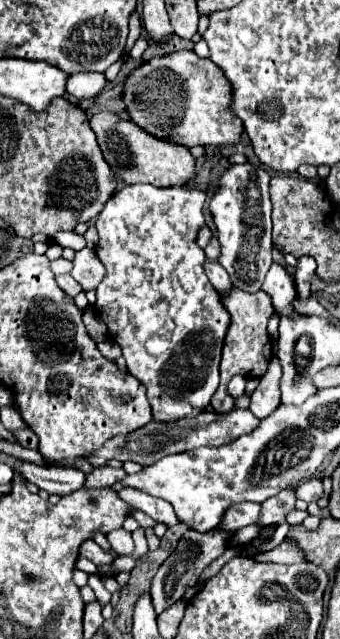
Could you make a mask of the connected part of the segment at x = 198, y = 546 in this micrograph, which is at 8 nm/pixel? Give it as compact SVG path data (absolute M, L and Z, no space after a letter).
M188 529L184 533L184 537L180 539L176 551L160 565L158 573L152 579L152 587L150 587L152 605L154 605L154 609L156 609L158 615L172 605L172 603L166 603L166 599L172 599L172 601L182 599L182 595L186 593L186 589L196 583L196 579L204 571L204 567L208 567L216 557L220 557L226 551L226 539L228 539L228 533L222 533L222 531L194 533L192 529Z

